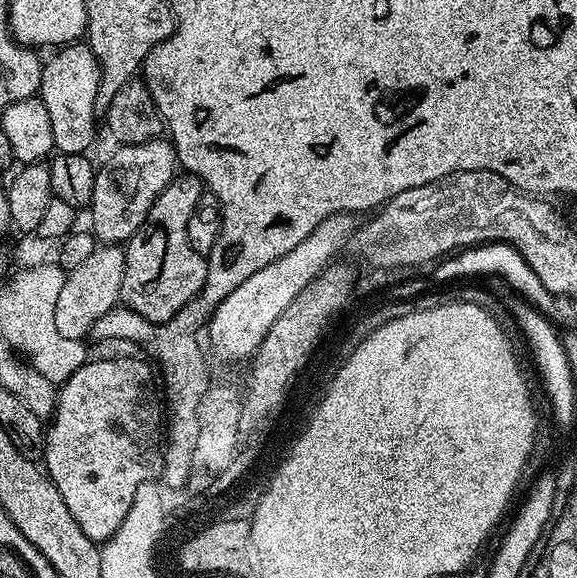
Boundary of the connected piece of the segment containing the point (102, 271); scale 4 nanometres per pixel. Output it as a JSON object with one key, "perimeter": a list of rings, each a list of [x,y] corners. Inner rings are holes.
{"perimeter":[[[117,244],[98,245],[83,264],[68,271],[55,304],[55,328],[59,328],[59,336],[84,339],[95,323],[118,305],[124,271],[125,252]]]}

